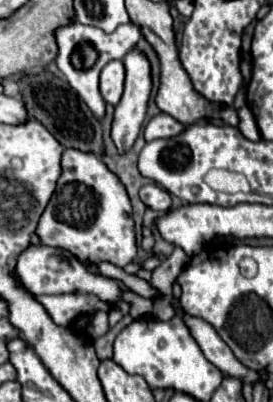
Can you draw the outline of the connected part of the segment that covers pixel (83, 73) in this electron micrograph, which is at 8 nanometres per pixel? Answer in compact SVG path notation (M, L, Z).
M71 22L55 30L55 42L57 42L55 64L59 72L67 78L69 86L85 100L85 104L93 110L97 118L103 118L105 114L105 100L99 94L99 72L107 62L125 58L125 54L137 44L139 38L141 38L141 32L133 24L123 24L111 34L103 32L97 26L85 26L79 22Z

